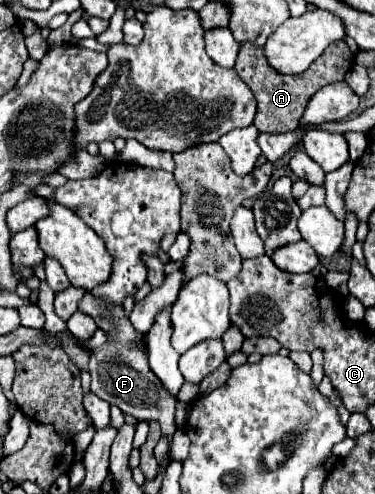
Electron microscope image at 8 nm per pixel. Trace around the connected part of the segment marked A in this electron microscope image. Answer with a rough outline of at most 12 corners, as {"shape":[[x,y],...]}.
{"shape":[[331,43],[301,75],[269,67],[263,49],[241,45],[235,71],[257,99],[261,133],[295,131],[307,101],[343,81],[353,65]]}

